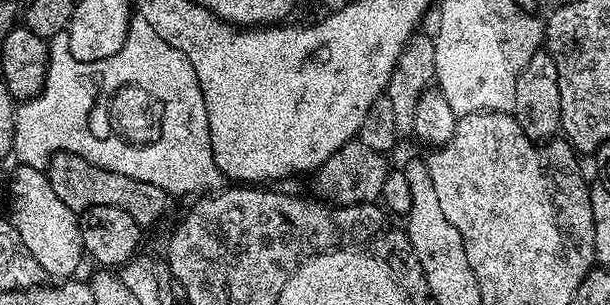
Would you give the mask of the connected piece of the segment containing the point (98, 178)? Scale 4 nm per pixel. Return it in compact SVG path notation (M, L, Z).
M56 152L45 171L54 194L65 202L69 210L78 214L93 206L117 206L117 210L125 210L125 214L129 214L133 222L147 226L165 219L171 212L173 197L161 190L161 186L149 186L149 182L137 182L137 178L129 178L125 174L117 174L101 166L93 166L93 162L85 162L85 158L77 154Z

